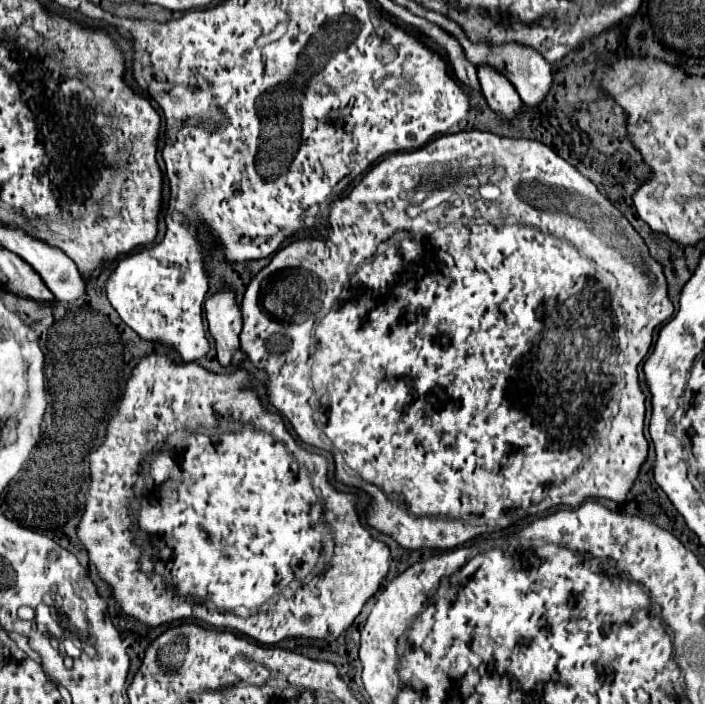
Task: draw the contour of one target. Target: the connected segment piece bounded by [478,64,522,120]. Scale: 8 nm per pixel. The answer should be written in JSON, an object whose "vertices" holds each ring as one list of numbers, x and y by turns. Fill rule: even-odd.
{"vertices":[[482,64,478,68,478,80,480,80,482,92,494,112,502,114,508,120,512,120,520,112,522,100,506,76,500,76,498,70]]}

